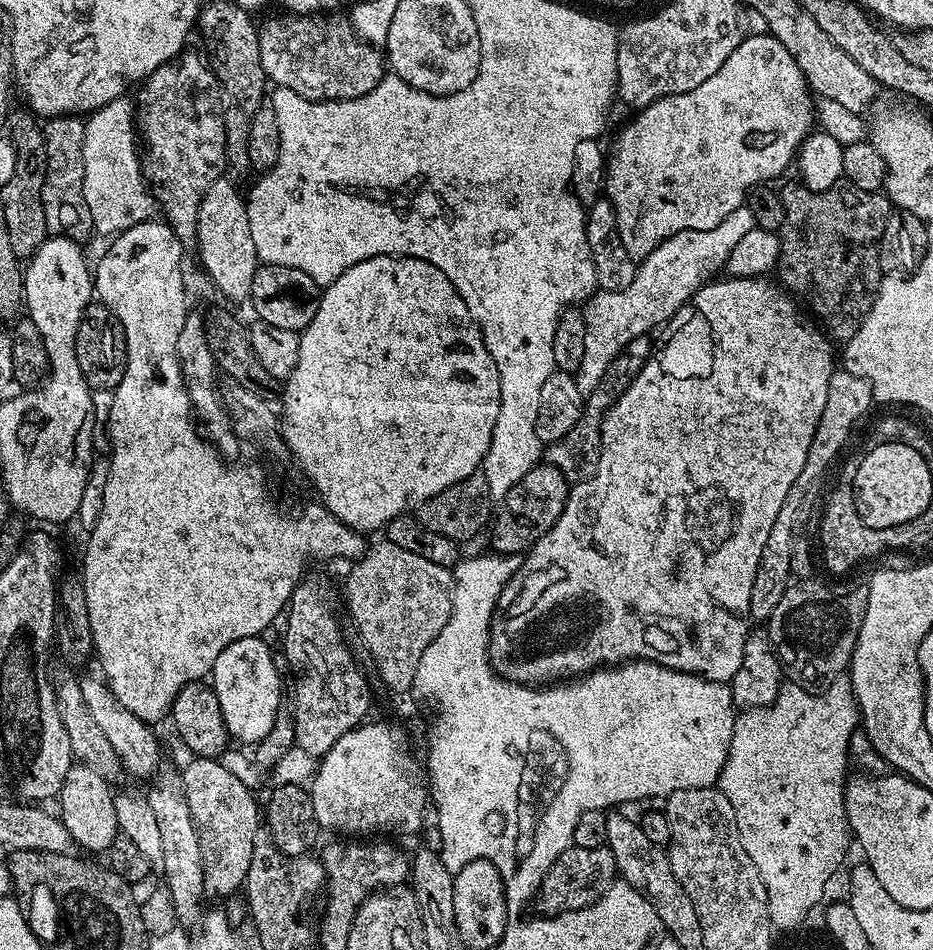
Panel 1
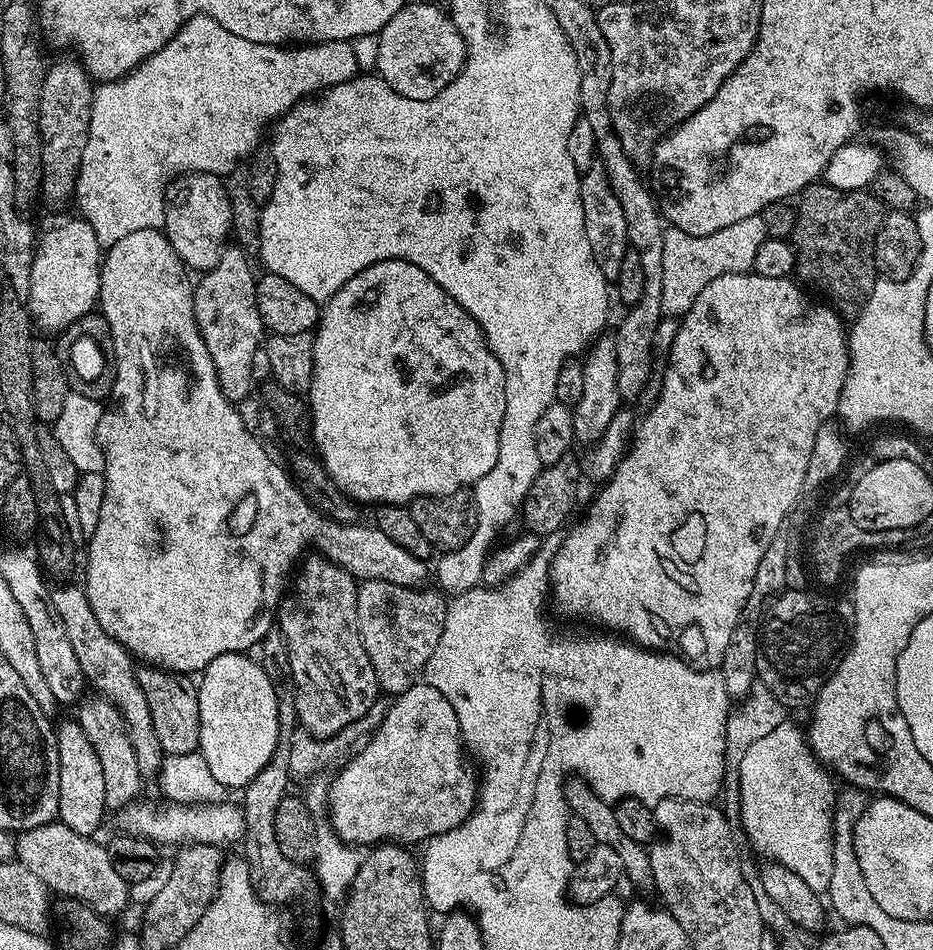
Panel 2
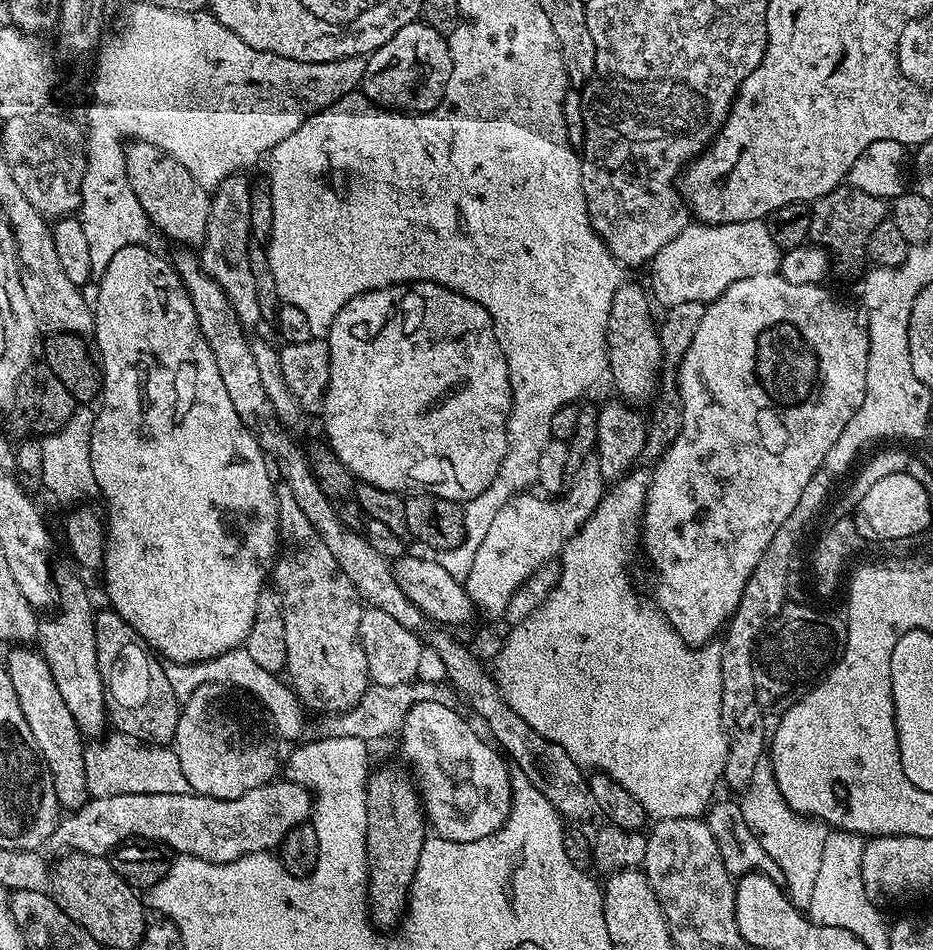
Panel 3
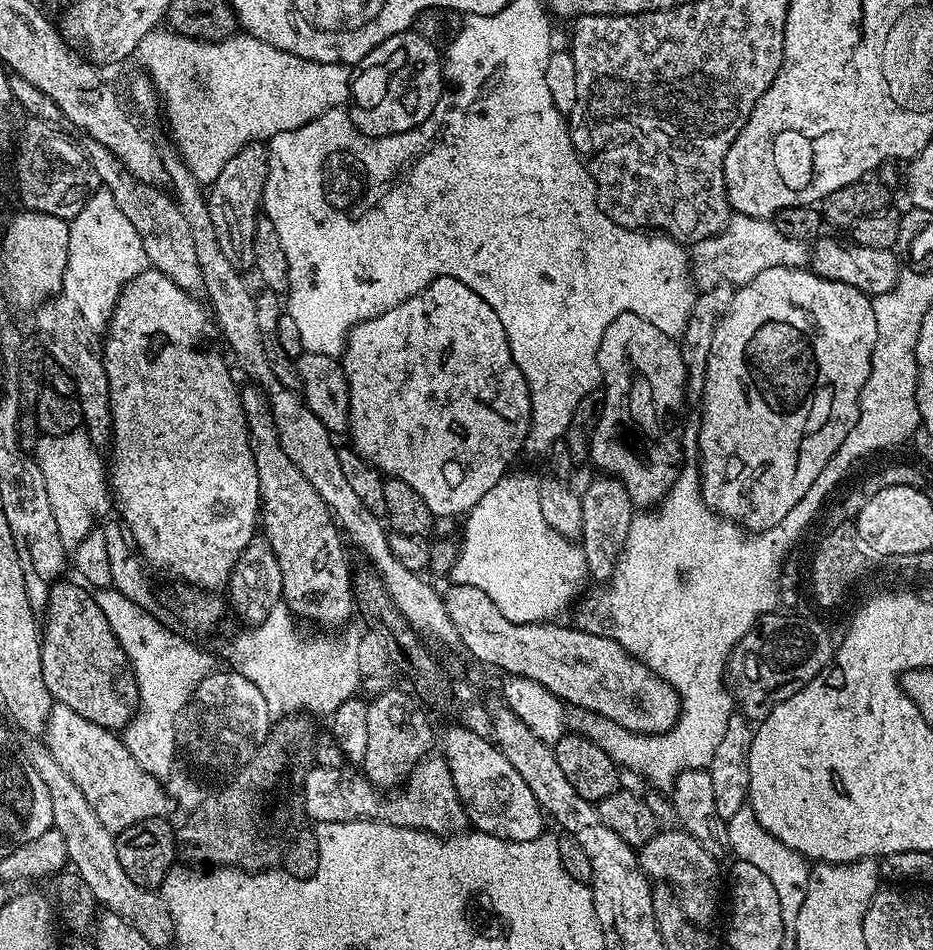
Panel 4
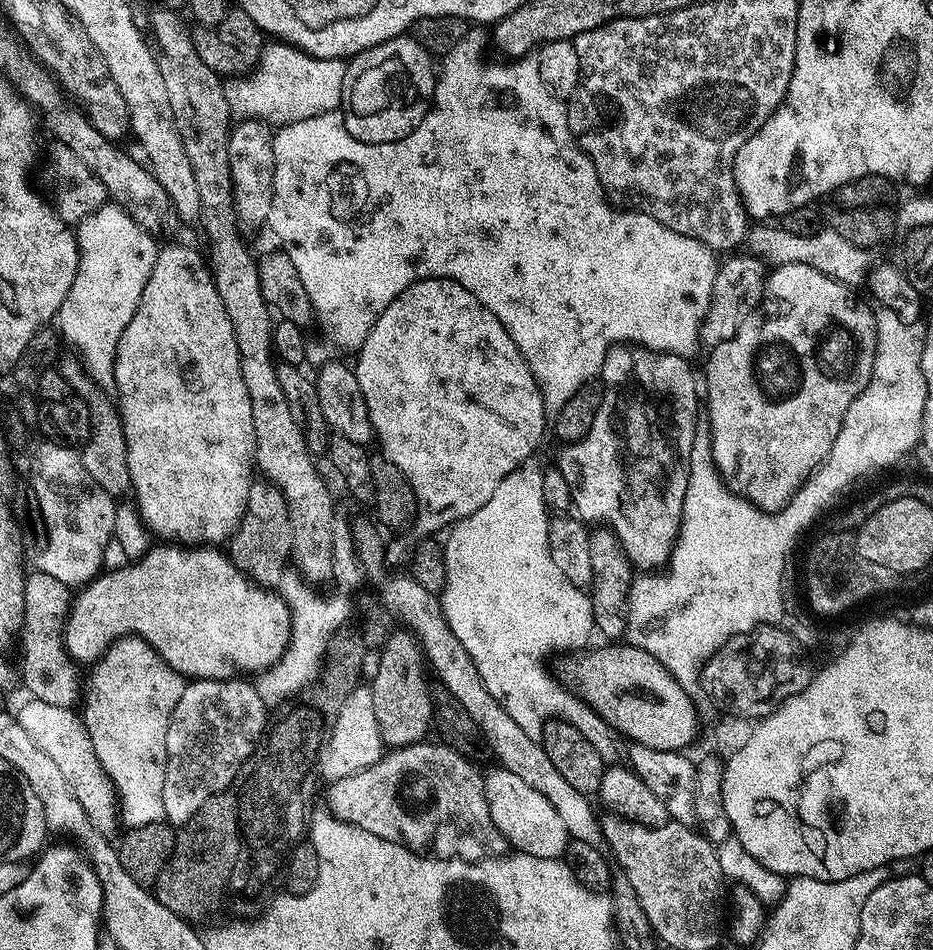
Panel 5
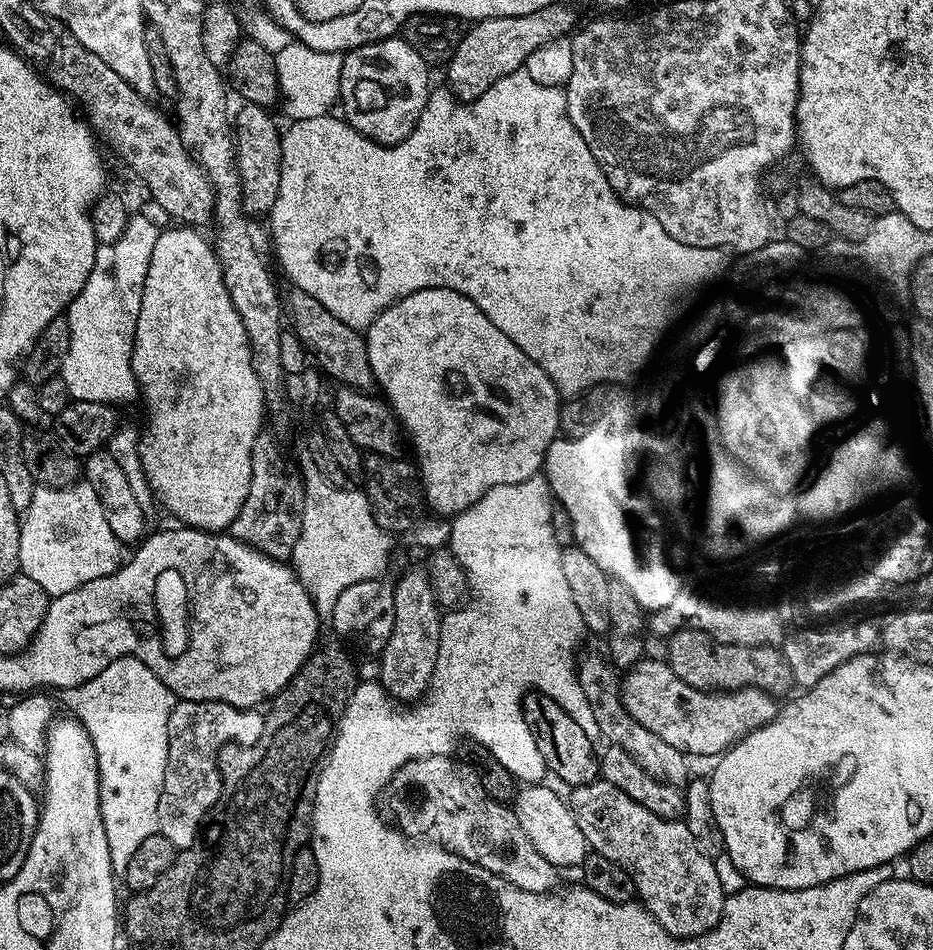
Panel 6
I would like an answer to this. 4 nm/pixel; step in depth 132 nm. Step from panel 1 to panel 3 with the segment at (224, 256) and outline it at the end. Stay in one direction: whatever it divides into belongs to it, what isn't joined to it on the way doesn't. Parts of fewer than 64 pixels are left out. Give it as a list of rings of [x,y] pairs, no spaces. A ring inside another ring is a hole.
[[[141,140],[125,147],[124,161],[130,186],[138,202],[142,202],[142,210],[146,210],[153,229],[157,233],[165,232],[177,240],[180,246],[203,245],[212,198],[209,189],[198,186],[198,181],[190,174],[190,168],[182,166],[182,162],[175,160],[171,154],[164,153],[158,146]]]

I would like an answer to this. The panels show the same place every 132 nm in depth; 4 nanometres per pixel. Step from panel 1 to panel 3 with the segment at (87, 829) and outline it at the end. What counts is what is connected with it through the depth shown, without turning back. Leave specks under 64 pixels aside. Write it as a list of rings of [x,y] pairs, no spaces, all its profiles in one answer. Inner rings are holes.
[[[32,646],[9,648],[12,649],[8,652],[6,667],[10,674],[10,682],[14,686],[14,694],[18,694],[18,704],[22,706],[22,714],[26,714],[26,724],[30,726],[30,734],[34,734],[36,749],[44,759],[44,767],[52,776],[56,800],[61,809],[80,808],[90,799],[84,761],[85,737],[74,722],[74,714],[70,714],[62,694],[58,694],[54,674],[50,674],[50,666],[44,661],[43,655]]]

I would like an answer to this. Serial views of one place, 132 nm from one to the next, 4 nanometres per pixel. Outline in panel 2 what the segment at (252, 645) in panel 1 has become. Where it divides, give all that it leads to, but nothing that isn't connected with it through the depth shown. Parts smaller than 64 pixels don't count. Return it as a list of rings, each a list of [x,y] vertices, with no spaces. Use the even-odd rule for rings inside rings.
[[[227,652],[204,667],[198,680],[199,753],[206,758],[210,774],[225,789],[243,789],[270,762],[280,740],[278,698],[272,679],[259,659],[243,652]]]

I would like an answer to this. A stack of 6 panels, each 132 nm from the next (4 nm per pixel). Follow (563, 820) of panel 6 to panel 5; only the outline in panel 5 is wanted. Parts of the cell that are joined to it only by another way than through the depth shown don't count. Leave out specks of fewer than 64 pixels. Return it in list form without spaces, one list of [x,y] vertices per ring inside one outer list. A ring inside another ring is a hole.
[[[499,766],[493,767],[492,773],[484,776],[484,789],[491,808],[491,817],[498,830],[509,842],[509,845],[517,853],[533,856],[534,858],[561,859],[567,853],[569,834],[566,830],[566,822],[558,815],[558,810],[550,806],[534,786],[522,782],[518,774]]]

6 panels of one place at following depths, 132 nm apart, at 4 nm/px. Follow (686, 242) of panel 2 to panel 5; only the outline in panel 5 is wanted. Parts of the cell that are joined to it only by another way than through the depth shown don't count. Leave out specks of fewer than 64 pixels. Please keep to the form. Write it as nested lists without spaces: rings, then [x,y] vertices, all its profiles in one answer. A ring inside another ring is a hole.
[[[760,222],[749,231],[746,244],[747,247],[752,247],[749,248],[751,255],[769,265],[801,264],[802,266],[814,266],[814,270],[834,278],[839,284],[849,286],[863,285],[874,267],[874,256],[871,251],[846,242],[846,238],[842,238],[842,234],[831,230],[822,230],[818,234],[809,234],[806,238],[798,238],[798,234],[790,234],[790,230],[781,228],[775,223]]]

